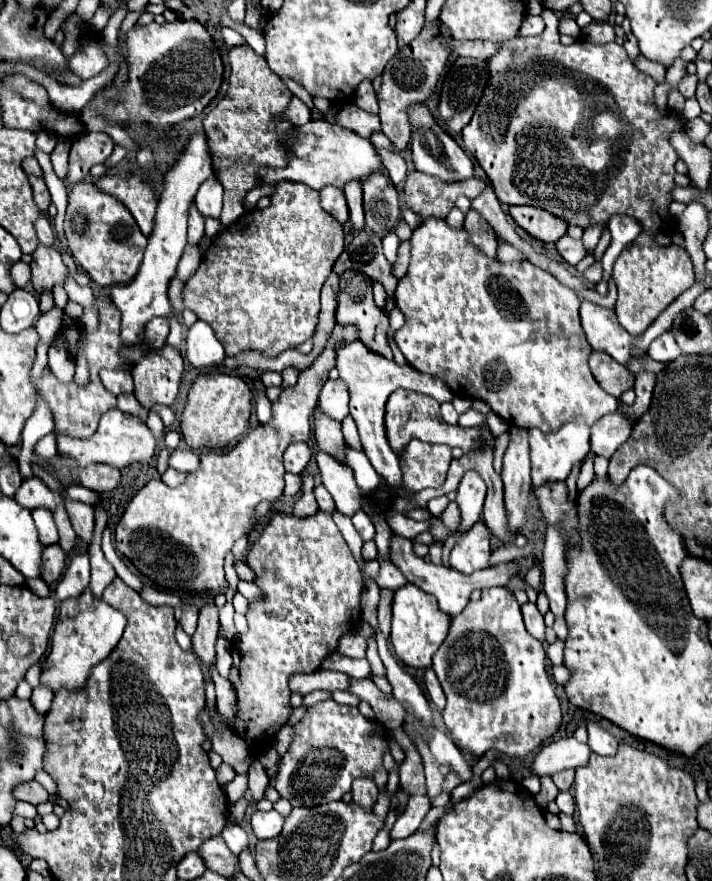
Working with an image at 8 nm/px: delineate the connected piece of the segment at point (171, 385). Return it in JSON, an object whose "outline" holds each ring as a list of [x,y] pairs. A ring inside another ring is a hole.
{"outline":[[[166,344],[160,350],[150,350],[132,370],[138,402],[146,410],[154,404],[170,406],[178,396],[182,372],[184,358],[176,348]]]}

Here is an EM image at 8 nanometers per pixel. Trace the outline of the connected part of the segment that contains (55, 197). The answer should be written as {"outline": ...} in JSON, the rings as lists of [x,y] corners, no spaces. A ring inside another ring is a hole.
{"outline":[[[36,149],[35,157],[40,164],[44,180],[48,186],[51,200],[57,208],[57,215],[54,218],[54,230],[58,240],[64,238],[64,218],[67,207],[67,189],[64,187],[62,180],[58,178],[53,170],[50,155],[40,152]]]}

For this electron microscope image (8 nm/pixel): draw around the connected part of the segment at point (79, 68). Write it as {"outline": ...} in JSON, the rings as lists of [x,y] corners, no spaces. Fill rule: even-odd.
{"outline":[[[94,44],[90,46],[82,46],[74,52],[74,56],[70,58],[70,70],[80,76],[82,80],[88,80],[96,74],[100,74],[106,68],[106,58],[104,52]]]}

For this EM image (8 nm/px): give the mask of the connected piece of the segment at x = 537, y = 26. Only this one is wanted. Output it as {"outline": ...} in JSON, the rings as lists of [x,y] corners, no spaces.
{"outline":[[[526,16],[520,26],[520,36],[538,36],[544,30],[542,16]]]}

